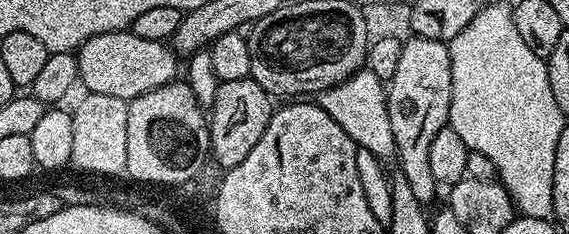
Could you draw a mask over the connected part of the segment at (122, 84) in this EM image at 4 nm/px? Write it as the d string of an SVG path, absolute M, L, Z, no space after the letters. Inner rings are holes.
M131 29L115 30L94 36L80 46L75 55L79 70L79 81L89 94L118 96L131 100L160 88L177 77L177 55L171 45L154 40L142 40L134 36Z

